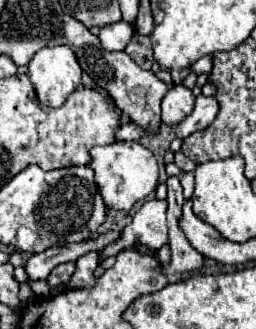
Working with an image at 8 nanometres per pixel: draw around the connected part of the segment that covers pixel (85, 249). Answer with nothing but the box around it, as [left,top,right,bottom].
[25,233,119,281]

